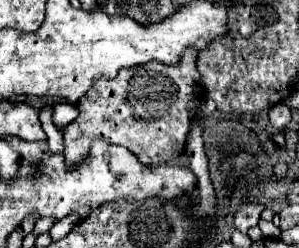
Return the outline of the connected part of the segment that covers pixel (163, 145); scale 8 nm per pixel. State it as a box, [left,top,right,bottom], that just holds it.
[64,48,200,166]

